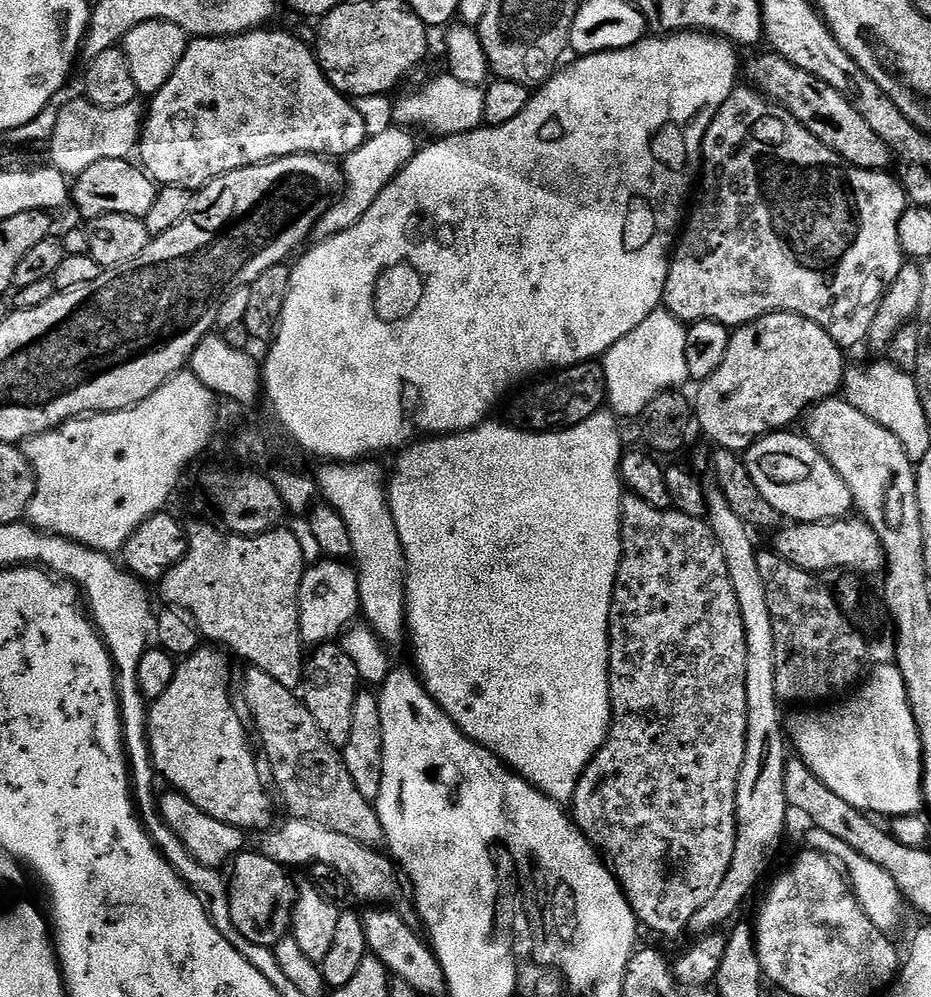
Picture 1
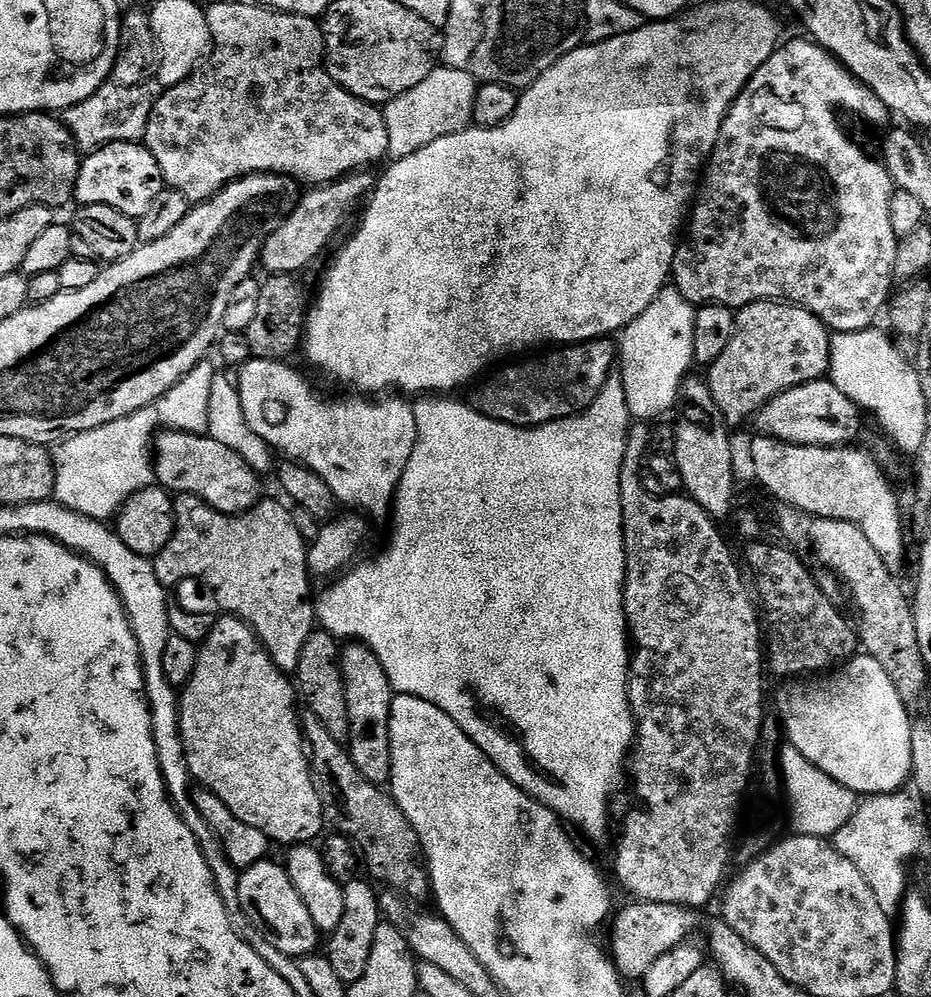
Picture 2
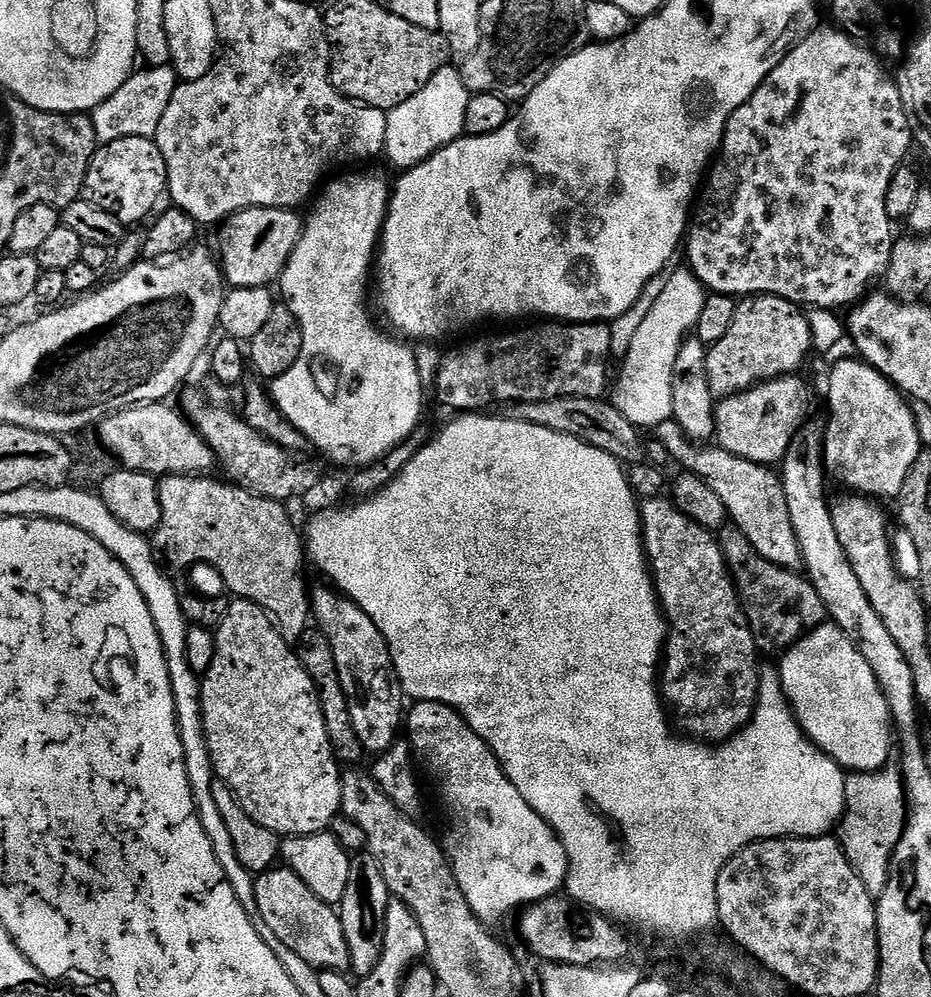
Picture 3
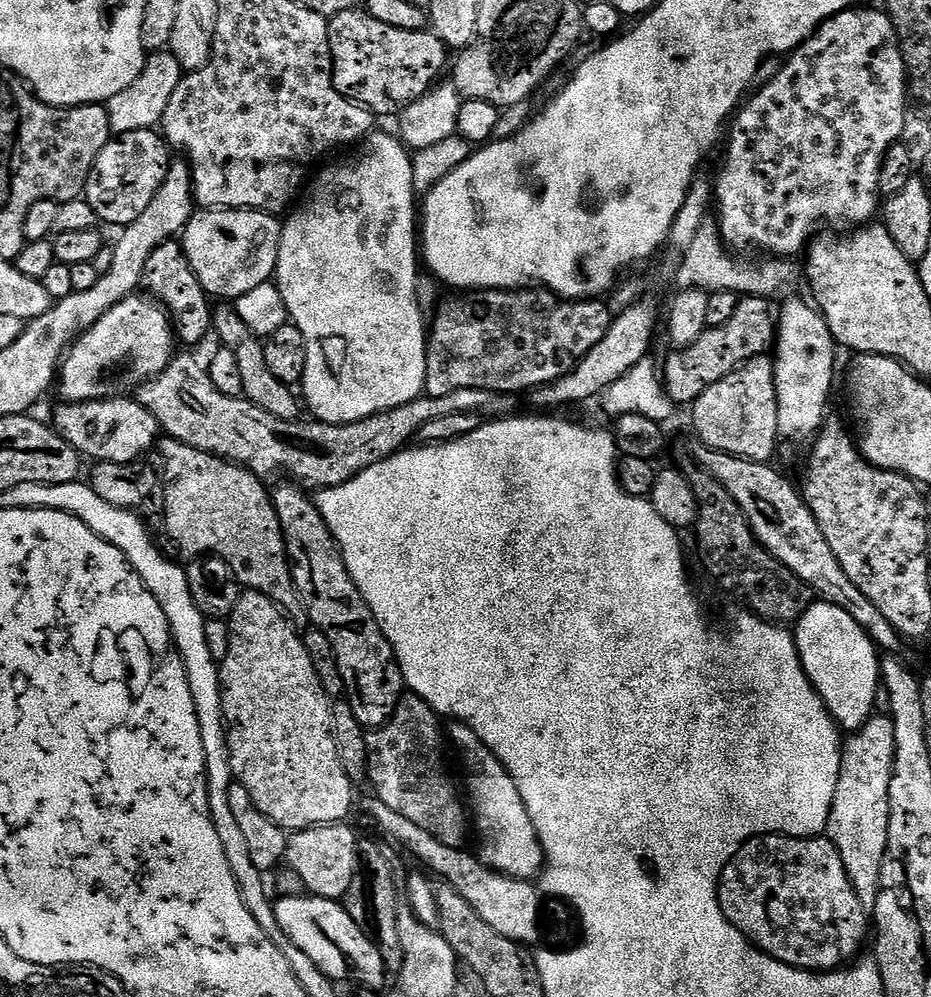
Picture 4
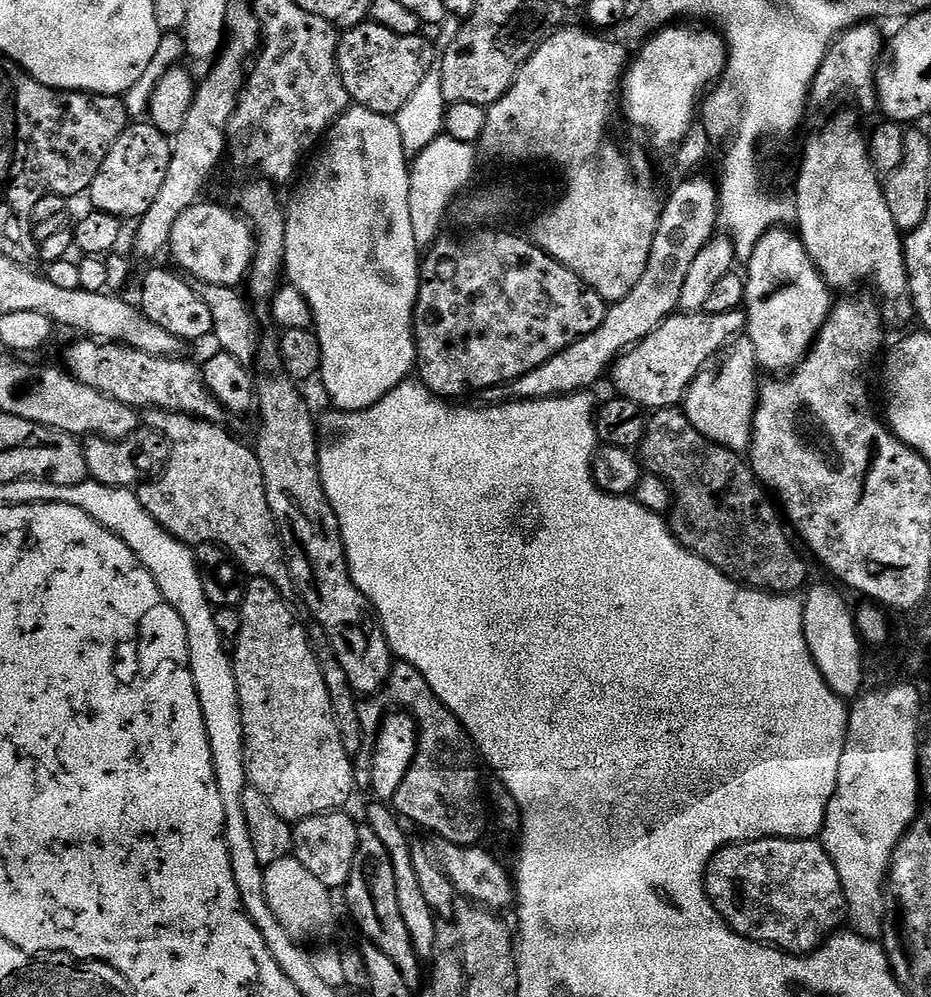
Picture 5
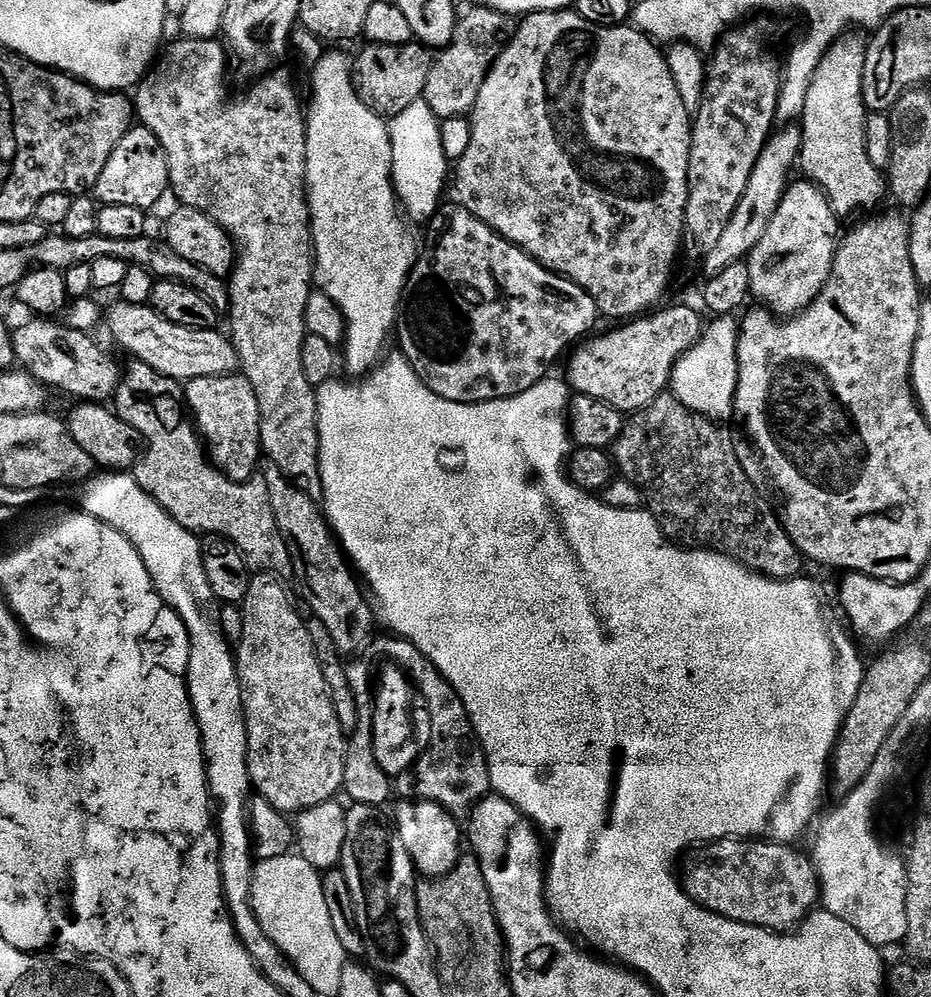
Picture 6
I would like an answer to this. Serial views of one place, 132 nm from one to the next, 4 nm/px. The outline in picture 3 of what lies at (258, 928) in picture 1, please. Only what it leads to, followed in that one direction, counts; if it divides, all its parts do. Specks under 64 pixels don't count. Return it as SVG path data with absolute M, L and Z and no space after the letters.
M273 866L257 875L251 890L251 903L256 904L255 915L262 924L264 922L263 927L270 936L272 931L271 939L281 949L289 948L302 963L320 972L344 974L351 969L350 946L342 930L339 911L316 897L310 886L306 886L306 882L289 867Z

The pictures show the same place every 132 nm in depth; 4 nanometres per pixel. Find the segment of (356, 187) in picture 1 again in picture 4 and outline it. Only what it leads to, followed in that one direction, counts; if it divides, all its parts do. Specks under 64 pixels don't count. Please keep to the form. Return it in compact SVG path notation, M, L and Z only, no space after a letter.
M246 208L196 210L182 233L184 253L209 297L221 296L221 301L234 302L242 294L254 290L254 286L262 286L275 277L281 227L281 221L270 212L254 212Z

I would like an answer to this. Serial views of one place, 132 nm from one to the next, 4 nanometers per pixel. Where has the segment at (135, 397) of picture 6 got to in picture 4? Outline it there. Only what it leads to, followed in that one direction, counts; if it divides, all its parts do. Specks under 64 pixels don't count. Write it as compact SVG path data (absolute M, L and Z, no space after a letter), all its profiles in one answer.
M176 442L171 445L172 457L162 468L162 492L164 488L164 528L168 536L185 552L188 558L204 558L207 552L221 556L228 563L231 575L237 584L253 592L266 594L284 611L293 625L305 623L306 613L300 602L300 595L292 581L292 568L288 564L288 551L278 522L278 514L272 505L272 492L264 489L265 481L246 470L241 464L211 456L197 448Z

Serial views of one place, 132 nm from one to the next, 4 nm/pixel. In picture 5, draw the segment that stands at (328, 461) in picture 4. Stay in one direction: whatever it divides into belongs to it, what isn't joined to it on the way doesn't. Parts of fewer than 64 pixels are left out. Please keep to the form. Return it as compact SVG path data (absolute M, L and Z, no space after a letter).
M76 338L64 352L63 367L78 382L114 398L137 410L180 412L198 420L220 424L225 419L224 407L210 394L204 384L204 374L185 358L151 356L127 344L101 342L96 338Z

